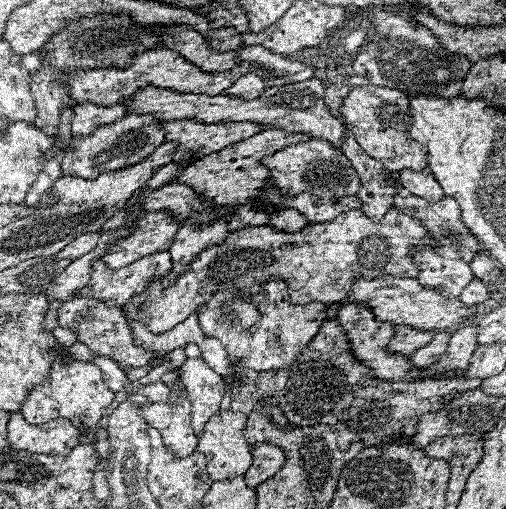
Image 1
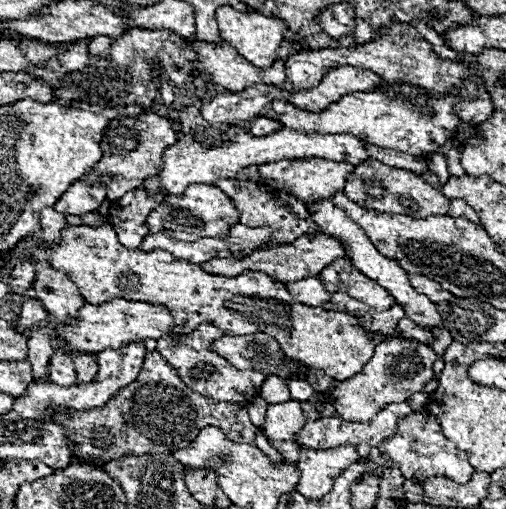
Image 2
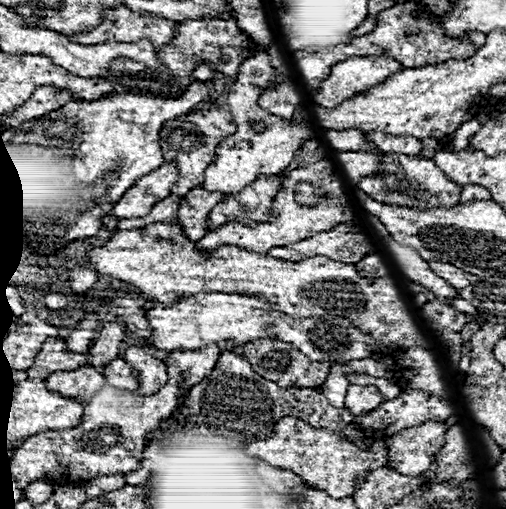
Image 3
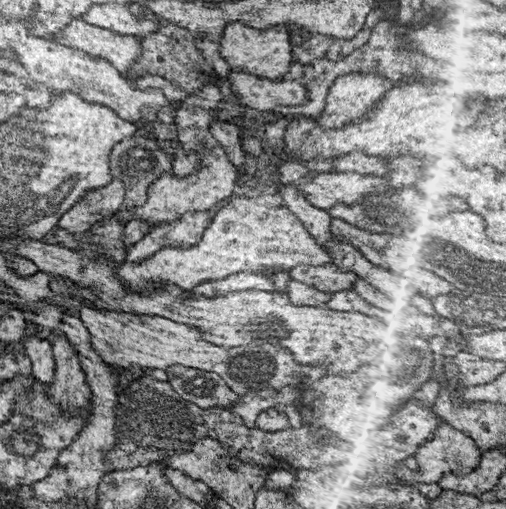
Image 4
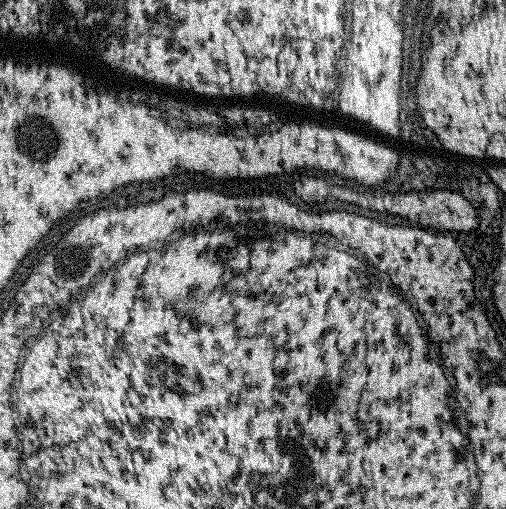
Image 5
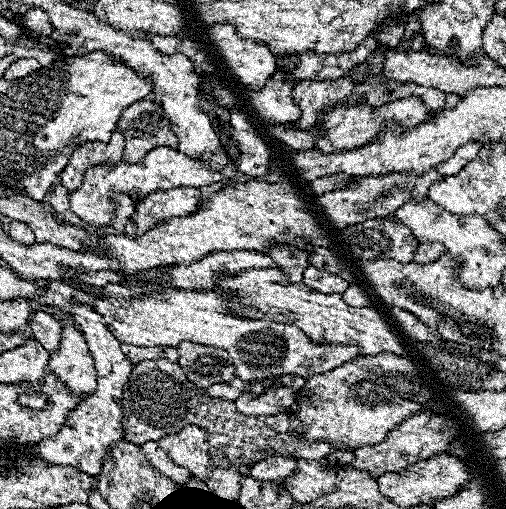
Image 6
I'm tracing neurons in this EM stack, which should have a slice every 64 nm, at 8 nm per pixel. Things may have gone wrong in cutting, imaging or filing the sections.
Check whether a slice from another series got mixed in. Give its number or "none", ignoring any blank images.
5

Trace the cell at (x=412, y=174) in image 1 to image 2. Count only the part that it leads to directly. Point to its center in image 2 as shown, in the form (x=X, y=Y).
(x=80, y=199)

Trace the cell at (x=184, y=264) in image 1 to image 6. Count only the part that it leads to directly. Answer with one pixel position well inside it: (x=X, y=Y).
(x=322, y=282)

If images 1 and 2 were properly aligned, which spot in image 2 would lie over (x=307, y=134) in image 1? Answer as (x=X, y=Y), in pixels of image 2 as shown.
(x=206, y=177)

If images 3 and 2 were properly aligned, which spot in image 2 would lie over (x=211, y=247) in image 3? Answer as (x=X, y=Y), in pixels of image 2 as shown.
(x=145, y=254)

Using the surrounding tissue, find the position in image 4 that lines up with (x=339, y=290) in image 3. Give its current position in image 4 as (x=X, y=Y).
(x=265, y=321)

